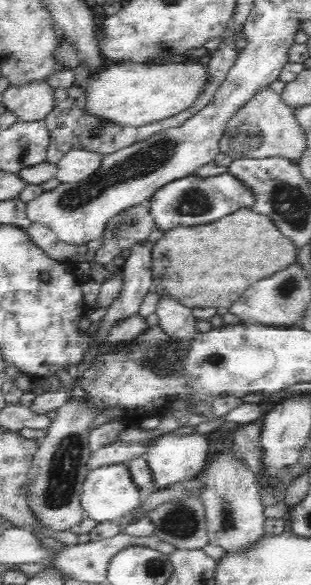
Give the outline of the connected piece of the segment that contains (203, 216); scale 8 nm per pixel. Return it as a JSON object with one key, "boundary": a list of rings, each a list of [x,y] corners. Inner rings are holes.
{"boundary":[[[227,171],[211,177],[190,175],[186,178],[176,179],[158,189],[148,203],[150,214],[154,219],[154,226],[163,234],[177,226],[198,226],[216,222],[228,214],[242,208],[252,208],[254,193],[244,182]]]}

